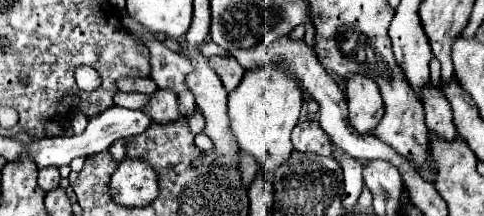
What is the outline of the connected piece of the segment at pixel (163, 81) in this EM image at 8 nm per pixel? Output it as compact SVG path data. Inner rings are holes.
M150 40L146 46L150 50L150 78L158 84L158 88L170 88L176 94L186 90L184 78L190 70L194 70L190 60L186 60L180 52L168 50L158 40Z

